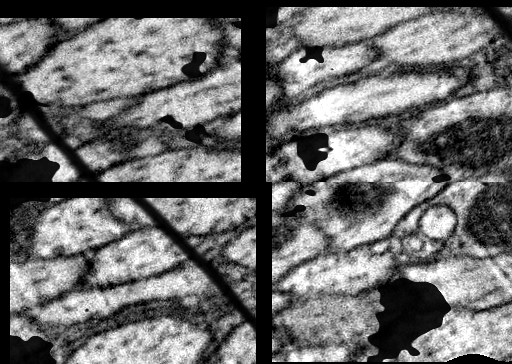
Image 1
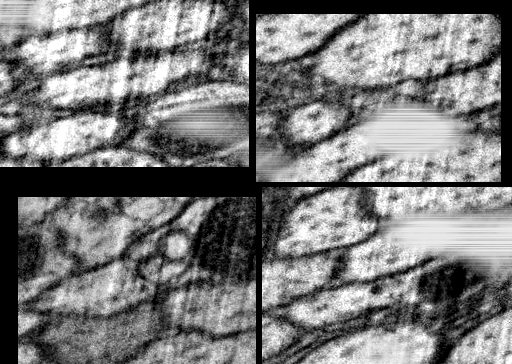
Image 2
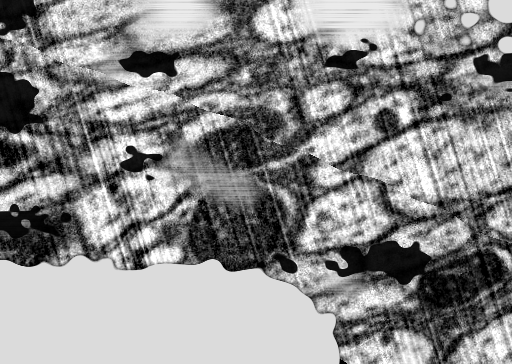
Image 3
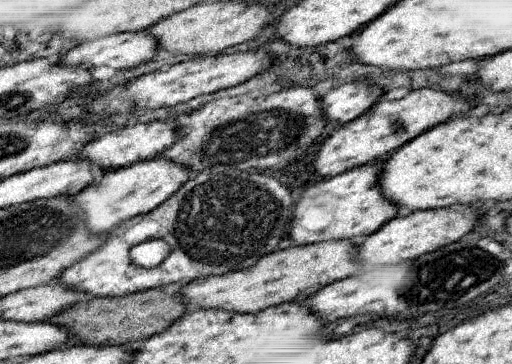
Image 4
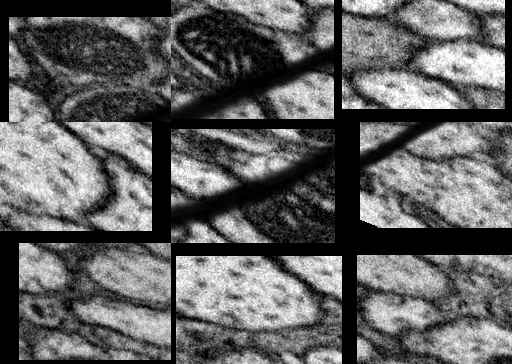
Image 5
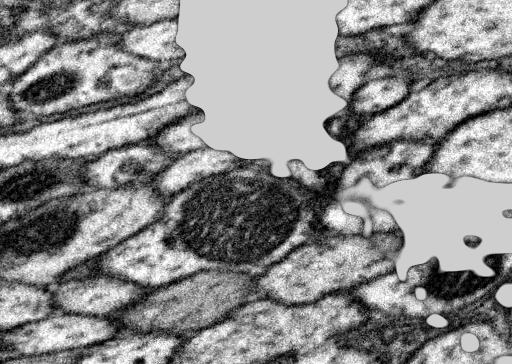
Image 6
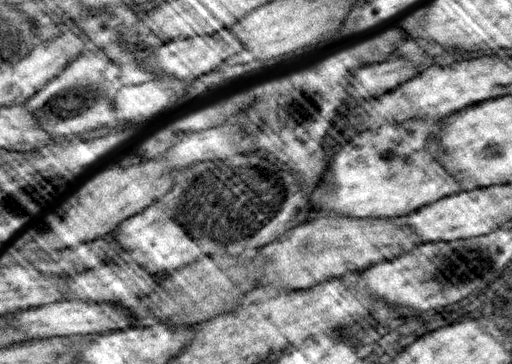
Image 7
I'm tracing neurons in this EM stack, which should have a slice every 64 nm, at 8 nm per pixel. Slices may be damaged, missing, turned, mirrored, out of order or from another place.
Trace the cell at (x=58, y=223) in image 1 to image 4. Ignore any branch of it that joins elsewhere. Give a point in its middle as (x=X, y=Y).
(x=349, y=207)

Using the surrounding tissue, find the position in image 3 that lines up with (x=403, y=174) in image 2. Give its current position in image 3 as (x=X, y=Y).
(x=402, y=156)

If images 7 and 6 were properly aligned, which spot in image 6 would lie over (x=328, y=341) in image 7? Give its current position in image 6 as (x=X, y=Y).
(x=334, y=350)

